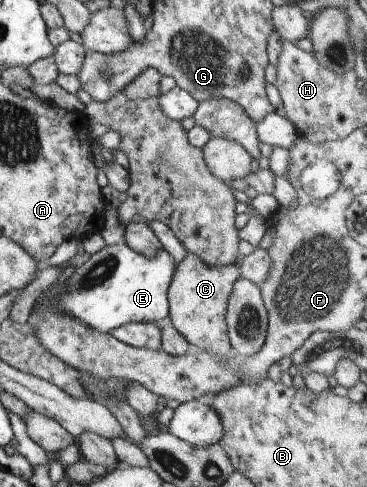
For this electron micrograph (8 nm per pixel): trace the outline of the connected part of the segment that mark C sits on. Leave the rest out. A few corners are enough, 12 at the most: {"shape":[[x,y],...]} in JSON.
{"shape":[[190,254],[167,289],[172,327],[187,343],[231,353],[225,309],[238,277]]}

